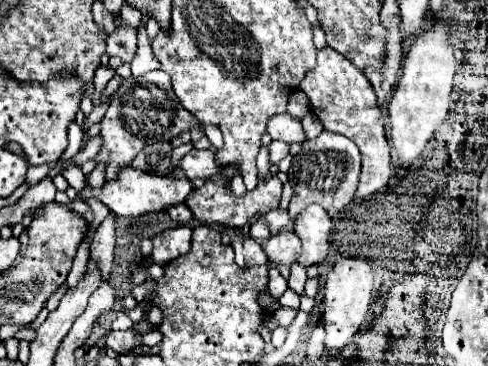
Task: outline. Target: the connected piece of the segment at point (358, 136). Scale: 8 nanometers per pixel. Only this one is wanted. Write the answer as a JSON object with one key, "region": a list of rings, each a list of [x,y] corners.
{"region":[[[325,47],[317,53],[317,67],[305,73],[301,81],[301,91],[309,97],[311,109],[323,129],[329,133],[339,133],[349,137],[361,151],[361,175],[355,197],[369,197],[381,187],[385,187],[391,179],[391,149],[385,137],[385,119],[377,105],[377,95],[367,81],[367,77],[353,67],[353,63],[341,57],[331,47]]]}

